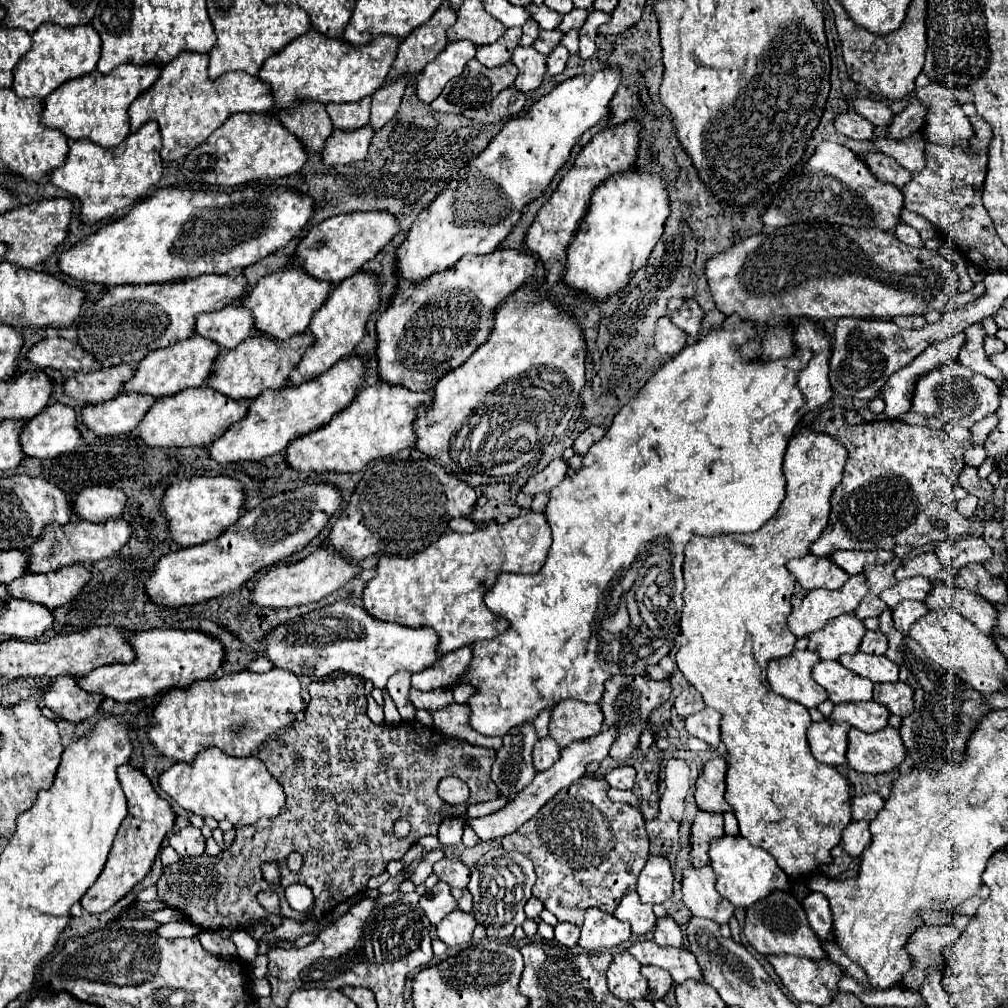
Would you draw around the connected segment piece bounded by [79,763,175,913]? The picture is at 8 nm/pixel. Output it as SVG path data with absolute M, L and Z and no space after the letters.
M125 763L123 767L119 767L117 775L119 775L119 783L127 795L127 801L129 801L129 815L125 817L125 821L121 823L121 827L117 831L113 849L109 853L109 859L107 859L95 887L89 887L87 895L83 895L83 899L79 901L81 907L89 913L105 913L119 899L123 899L139 881L143 881L143 877L149 873L149 869L155 861L155 855L159 853L159 847L161 847L165 835L171 831L171 827L175 823L175 813L173 813L171 805L155 793L155 789L145 773L141 773L139 769Z

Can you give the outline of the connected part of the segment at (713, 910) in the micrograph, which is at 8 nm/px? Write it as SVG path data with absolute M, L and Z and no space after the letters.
M711 865L685 867L681 879L683 903L693 915L715 919L719 925L733 917L733 905L715 891L715 873Z

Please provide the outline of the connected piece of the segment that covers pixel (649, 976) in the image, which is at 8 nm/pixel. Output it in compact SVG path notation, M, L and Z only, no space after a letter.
M645 965L645 967L641 967L641 973L645 975L647 985L649 985L649 993L651 993L651 995L647 995L647 1001L653 1003L657 999L663 999L669 993L673 979L671 979L671 975L667 975L667 971L663 971L661 967Z

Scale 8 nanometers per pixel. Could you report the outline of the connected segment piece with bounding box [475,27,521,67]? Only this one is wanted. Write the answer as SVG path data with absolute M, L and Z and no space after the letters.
M511 27L493 45L477 47L475 59L487 67L499 67L511 59L513 49L519 45L519 39L521 39L521 27Z

